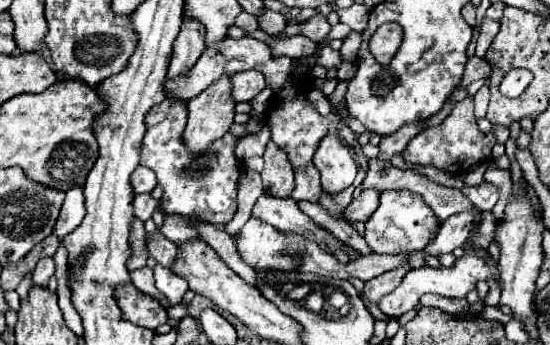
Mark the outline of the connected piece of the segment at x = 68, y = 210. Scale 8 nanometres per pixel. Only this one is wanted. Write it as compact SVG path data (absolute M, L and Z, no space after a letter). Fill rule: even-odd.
M75 186L67 192L67 198L63 202L59 220L55 224L55 236L65 238L71 230L75 230L75 226L79 226L79 222L83 220L85 214L85 200L83 200L83 188Z

